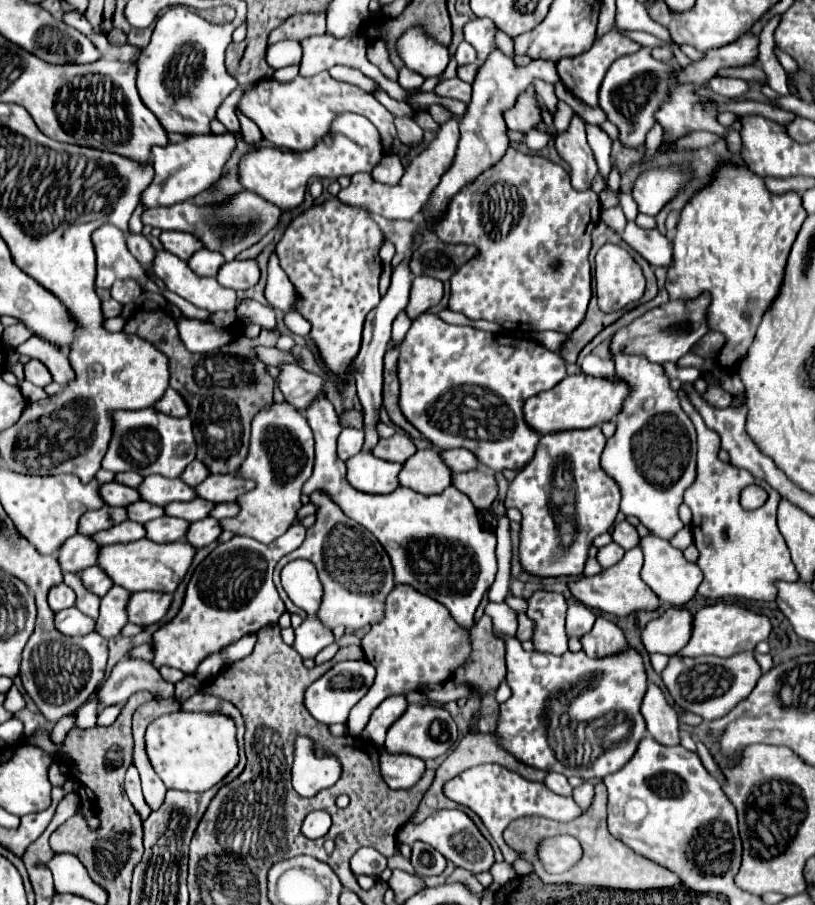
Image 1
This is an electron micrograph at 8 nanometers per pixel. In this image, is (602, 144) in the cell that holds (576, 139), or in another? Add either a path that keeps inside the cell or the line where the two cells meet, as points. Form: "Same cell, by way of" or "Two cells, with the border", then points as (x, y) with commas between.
Two cells, with the border (587, 123), (585, 125), (587, 132), (587, 141), (590, 145), (590, 148), (592, 149), (592, 152), (594, 153), (599, 168), (599, 173)

